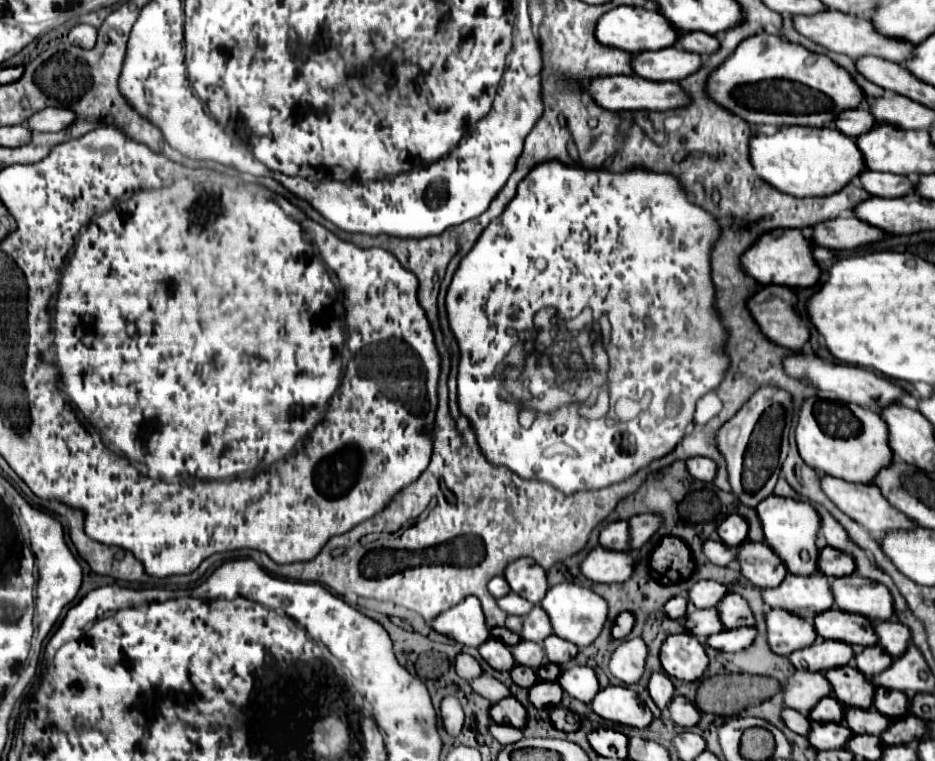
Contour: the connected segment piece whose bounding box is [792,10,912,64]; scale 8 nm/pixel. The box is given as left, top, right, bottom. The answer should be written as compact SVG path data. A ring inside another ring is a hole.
M822 10L818 14L810 14L810 16L804 16L804 14L792 16L792 26L798 34L802 34L802 36L810 38L812 42L824 46L826 50L846 54L852 60L856 60L860 56L866 56L866 54L872 54L872 56L880 56L880 58L902 64L904 58L912 50L912 44L908 44L908 42L898 42L898 40L894 42L894 38L884 38L884 36L876 34L868 20L850 16L850 14L842 14L838 10Z

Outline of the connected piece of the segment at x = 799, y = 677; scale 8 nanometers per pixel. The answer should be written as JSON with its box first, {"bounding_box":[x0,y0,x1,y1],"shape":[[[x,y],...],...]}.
{"bounding_box":[782,670,830,714],"shape":[[[796,670],[790,676],[788,684],[782,684],[782,696],[784,706],[798,710],[800,714],[808,714],[818,702],[818,698],[824,698],[830,694],[830,684],[826,682],[822,672],[808,672],[808,670]]]}

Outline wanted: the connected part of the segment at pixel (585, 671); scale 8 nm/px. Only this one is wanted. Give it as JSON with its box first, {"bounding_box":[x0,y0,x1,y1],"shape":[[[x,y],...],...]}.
{"bounding_box":[558,666,600,704],"shape":[[[572,666],[562,670],[562,674],[558,676],[558,684],[568,696],[586,704],[600,690],[598,678],[594,676],[594,670],[590,666]]]}

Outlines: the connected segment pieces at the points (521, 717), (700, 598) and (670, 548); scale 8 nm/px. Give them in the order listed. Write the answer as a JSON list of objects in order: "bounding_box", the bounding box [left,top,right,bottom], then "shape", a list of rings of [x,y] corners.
[{"bounding_box":[490,696,526,728],"shape":[[[510,696],[510,698],[502,698],[502,702],[494,702],[490,706],[490,718],[494,722],[498,722],[498,724],[524,728],[524,724],[526,724],[526,710],[514,696]]]},{"bounding_box":[688,580,726,608],"shape":[[[698,580],[688,590],[688,602],[696,608],[714,608],[726,594],[726,586],[714,580]]]},{"bounding_box":[652,536,694,578],"shape":[[[672,536],[662,538],[662,544],[652,552],[652,566],[658,570],[674,568],[682,578],[690,578],[694,570],[688,546],[680,538],[672,538]]]}]

